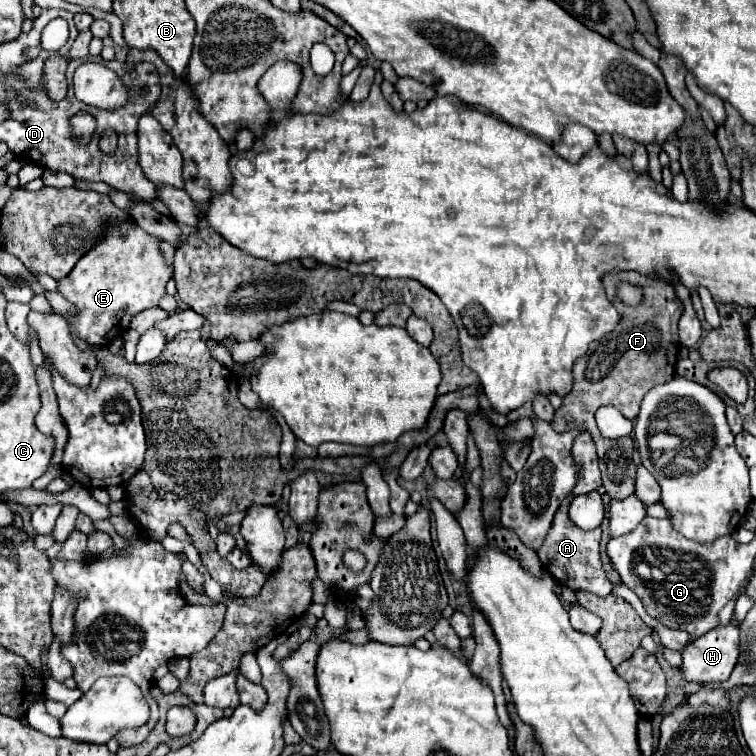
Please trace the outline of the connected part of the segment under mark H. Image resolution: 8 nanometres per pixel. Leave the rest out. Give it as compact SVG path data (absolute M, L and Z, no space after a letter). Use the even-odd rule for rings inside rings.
M729 622L727 626L713 628L705 636L691 640L683 650L683 664L679 670L681 670L681 676L693 684L725 682L731 676L737 656L739 656L739 628L733 622Z

